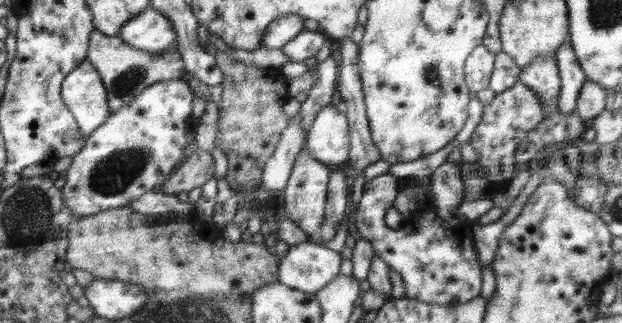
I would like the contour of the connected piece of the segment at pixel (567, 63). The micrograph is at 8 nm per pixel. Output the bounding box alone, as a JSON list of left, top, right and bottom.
[556,41,588,115]

